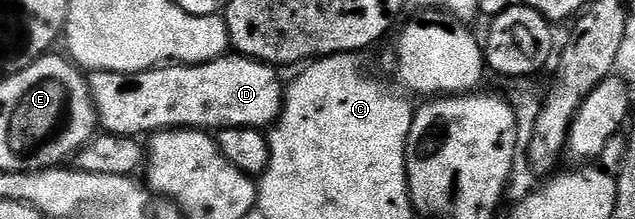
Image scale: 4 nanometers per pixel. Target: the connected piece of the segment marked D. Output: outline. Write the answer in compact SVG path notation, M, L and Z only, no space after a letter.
M225 56L215 58L213 62L198 62L195 64L161 64L151 70L143 70L137 74L123 74L122 72L102 72L95 71L88 78L88 87L94 100L94 108L99 125L110 134L127 134L129 136L151 136L161 130L178 130L181 128L191 128L194 130L203 130L205 132L219 132L228 130L232 126L251 126L253 128L268 128L280 117L280 110L284 106L285 83L280 83L277 67L267 63L258 62L254 58L245 58L243 56Z

